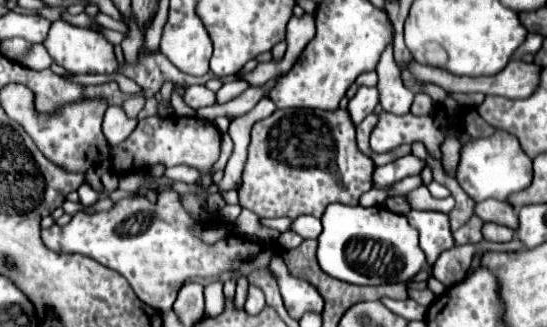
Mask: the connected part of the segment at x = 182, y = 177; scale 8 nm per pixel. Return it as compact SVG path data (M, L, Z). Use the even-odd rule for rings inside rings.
M172 166L172 168L166 168L166 176L168 178L174 178L187 184L193 184L200 178L200 170L194 170L190 166Z

